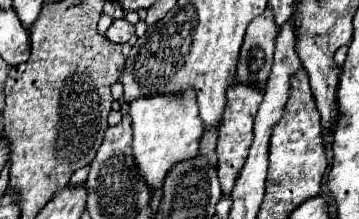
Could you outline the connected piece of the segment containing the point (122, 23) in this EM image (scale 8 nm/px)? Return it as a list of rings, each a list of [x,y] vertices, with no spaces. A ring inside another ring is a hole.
[[[116,19],[112,27],[108,29],[106,37],[112,43],[128,43],[128,39],[134,35],[134,25],[130,25],[126,19]]]

